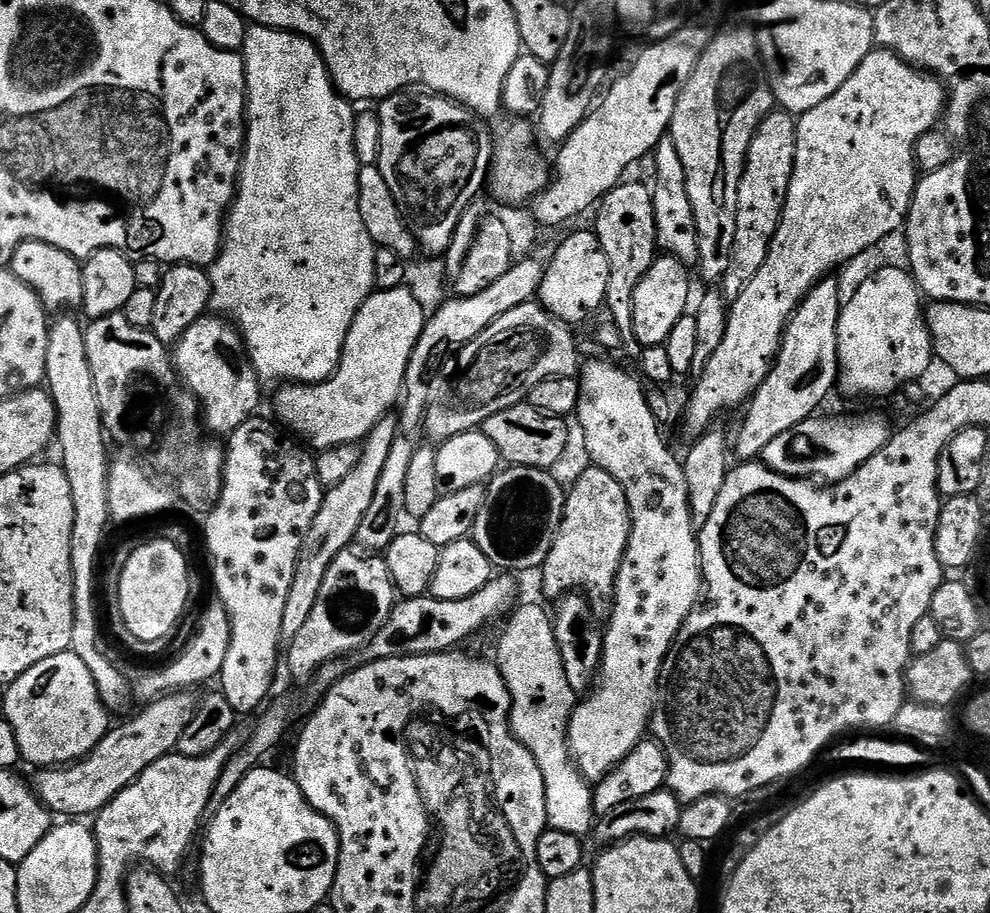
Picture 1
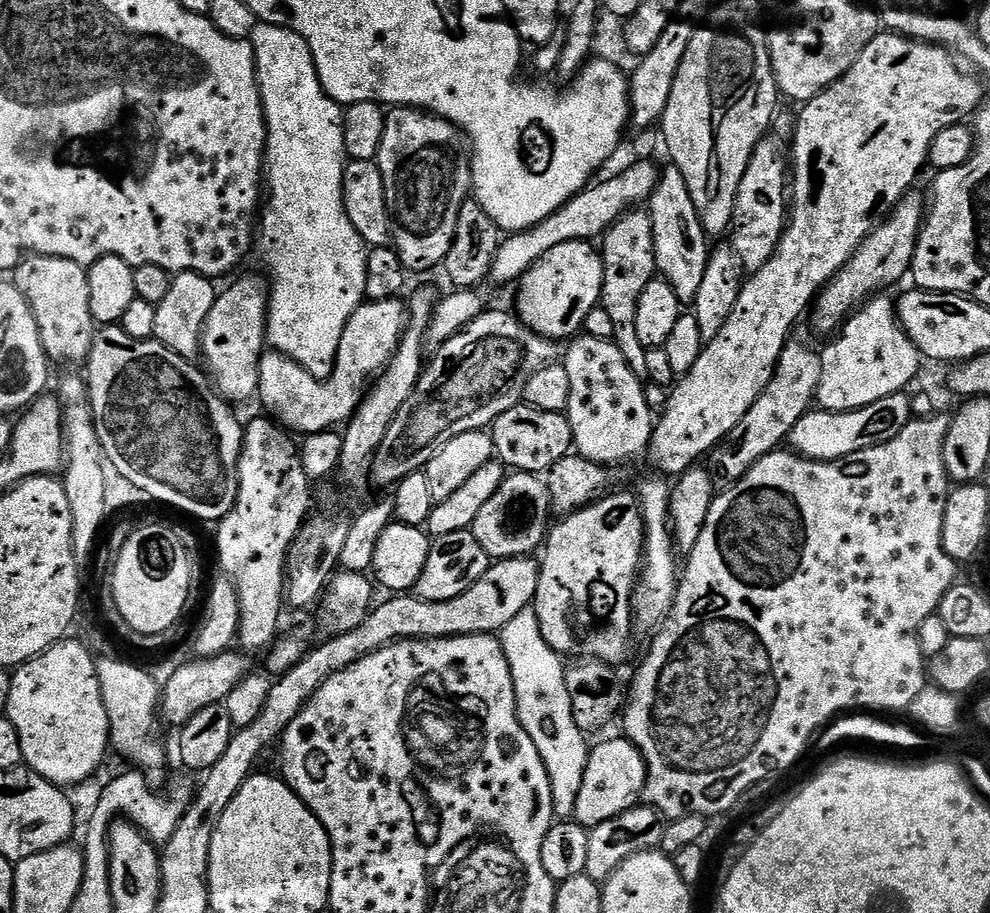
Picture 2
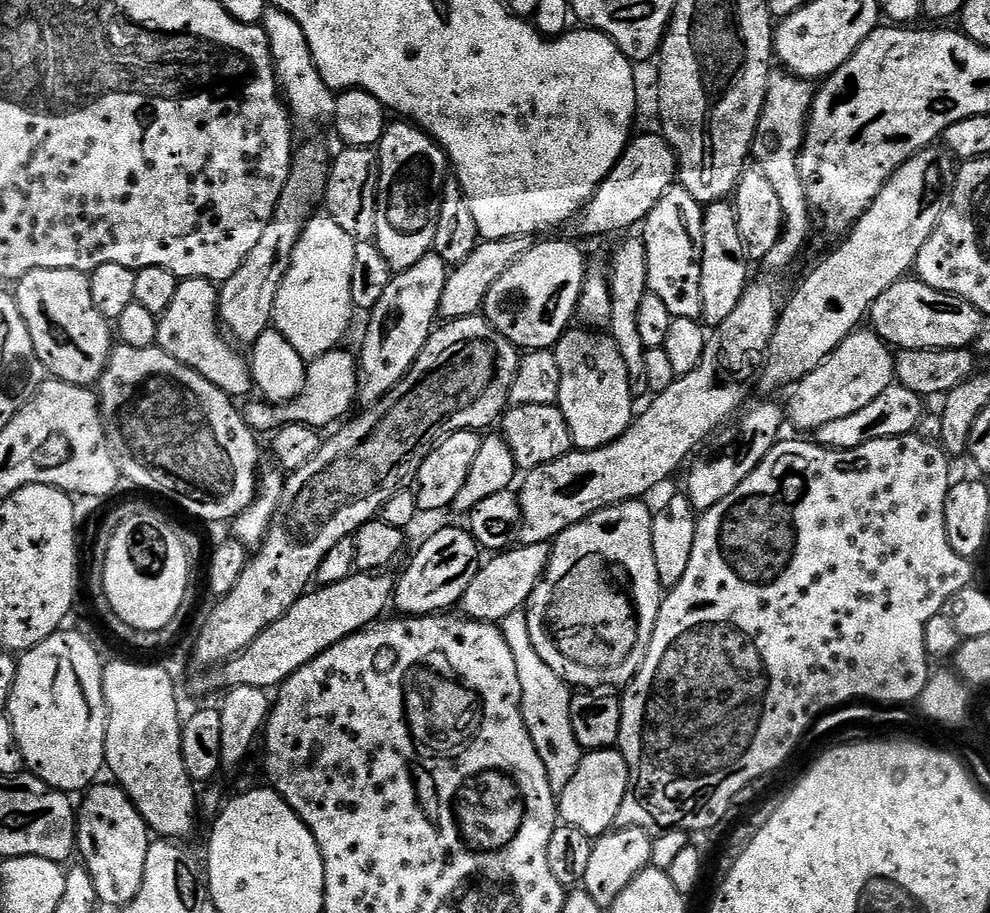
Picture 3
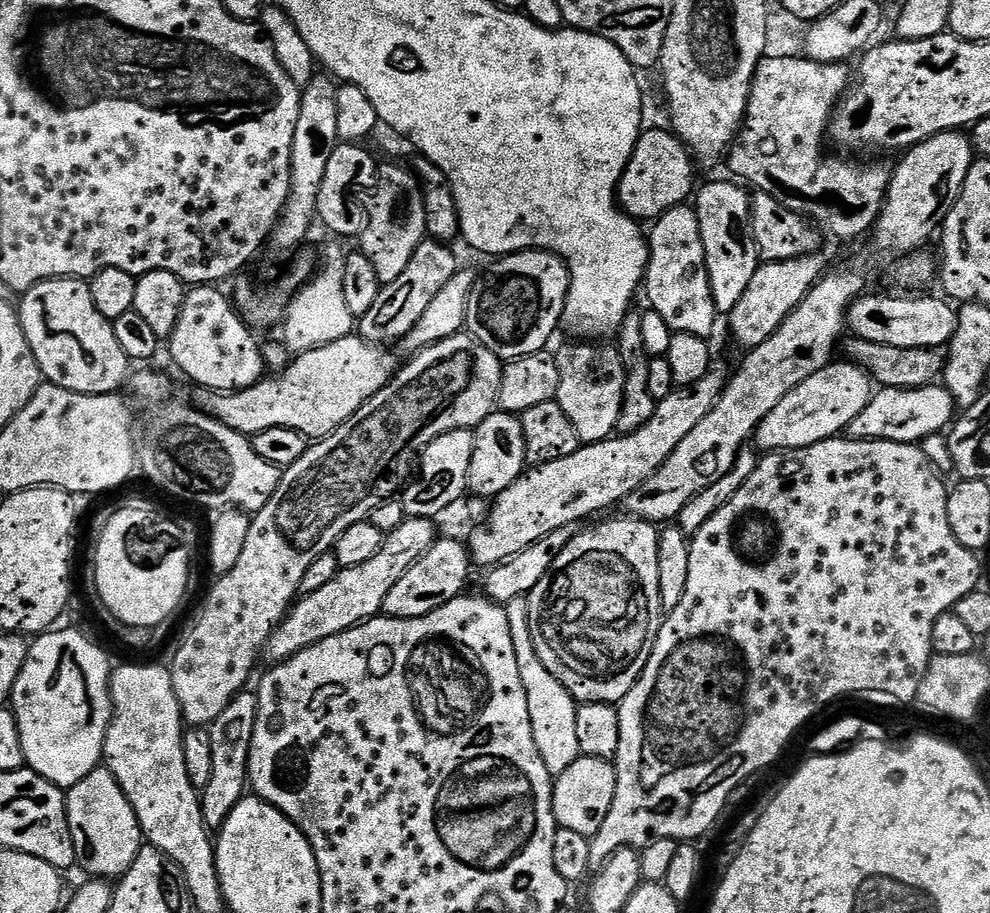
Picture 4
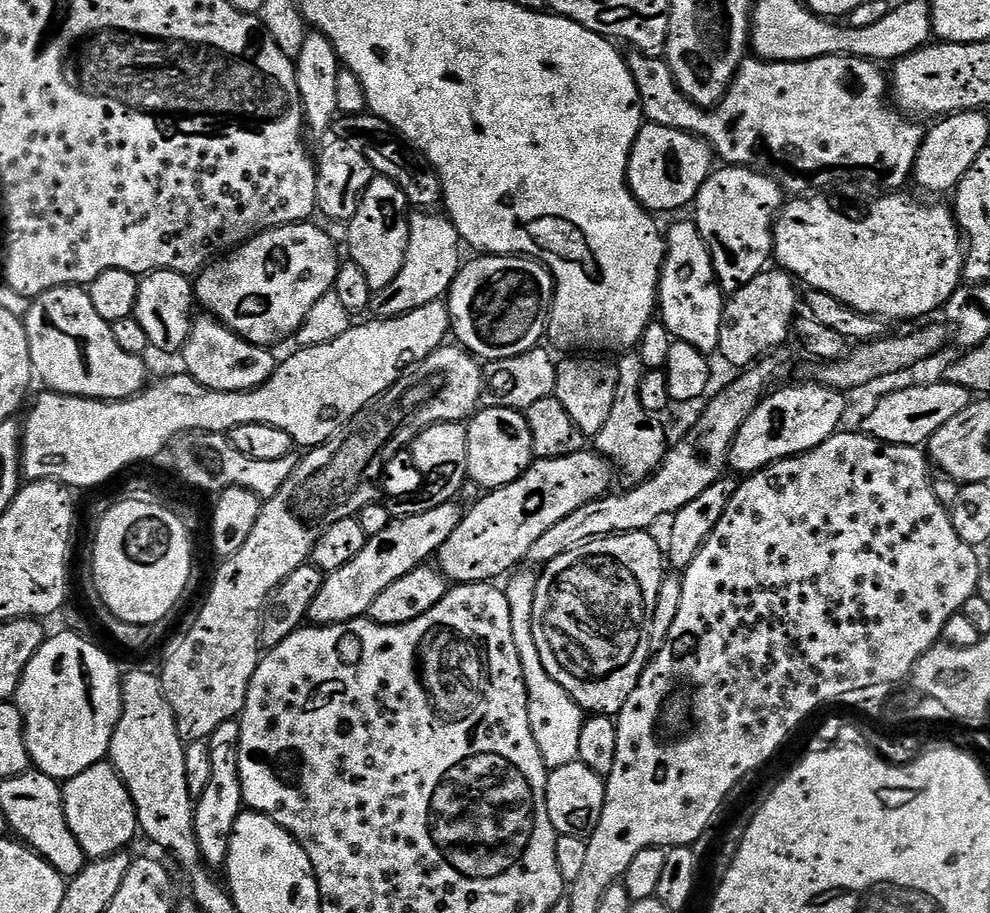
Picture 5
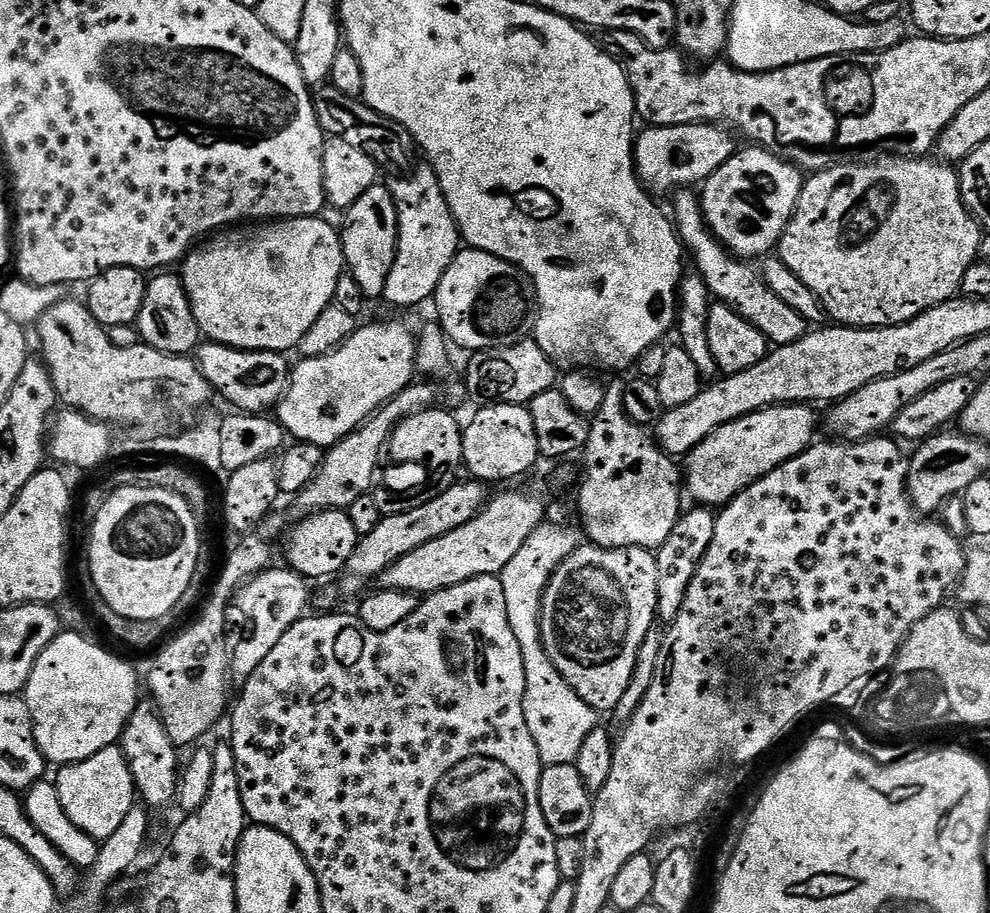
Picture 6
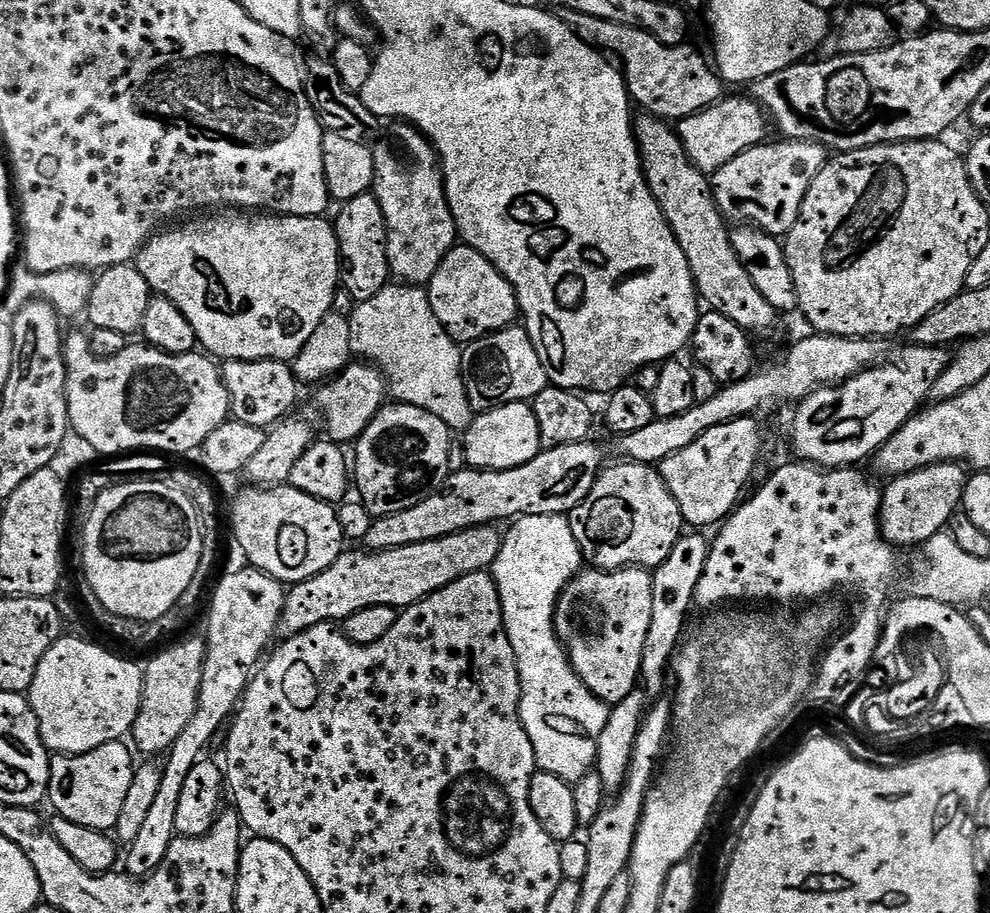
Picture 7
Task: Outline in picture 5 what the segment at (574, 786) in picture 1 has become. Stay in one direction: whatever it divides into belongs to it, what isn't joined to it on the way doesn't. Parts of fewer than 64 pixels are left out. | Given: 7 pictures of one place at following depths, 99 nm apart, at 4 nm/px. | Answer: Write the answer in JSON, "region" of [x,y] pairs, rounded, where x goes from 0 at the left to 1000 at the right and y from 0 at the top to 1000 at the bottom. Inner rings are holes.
{"region":[[[522,625],[514,640],[511,640],[513,658],[515,659],[515,686],[519,690],[519,708],[523,708],[523,721],[527,725],[529,746],[533,757],[533,781],[535,782],[535,800],[539,804],[539,813],[543,813],[543,821],[547,826],[547,835],[555,841],[572,839],[576,835],[585,832],[584,812],[588,805],[588,795],[592,788],[589,775],[582,766],[547,729],[547,721],[543,716],[543,703],[539,703],[539,651],[541,650],[542,628]],[[522,630],[522,631],[521,631]],[[521,631],[521,632],[520,632]]]}

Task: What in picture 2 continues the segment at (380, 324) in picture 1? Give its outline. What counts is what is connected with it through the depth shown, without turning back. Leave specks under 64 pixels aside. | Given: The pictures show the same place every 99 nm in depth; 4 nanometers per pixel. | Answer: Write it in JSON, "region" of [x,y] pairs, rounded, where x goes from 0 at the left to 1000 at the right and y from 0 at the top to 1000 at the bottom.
{"region":[[[397,326],[365,333],[345,364],[338,401],[328,416],[318,416],[307,402],[283,386],[268,384],[262,396],[262,427],[259,433],[268,449],[266,452],[288,472],[301,473],[303,478],[334,472],[351,463],[367,438],[371,414],[377,415],[389,405],[408,367],[412,340],[402,330]]]}

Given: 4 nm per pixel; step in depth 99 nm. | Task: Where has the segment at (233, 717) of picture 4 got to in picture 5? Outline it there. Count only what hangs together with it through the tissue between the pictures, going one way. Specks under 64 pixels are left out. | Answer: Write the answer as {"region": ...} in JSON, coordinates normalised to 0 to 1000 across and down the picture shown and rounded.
{"region":[[[241,788],[224,791],[220,800],[211,806],[212,820],[212,857],[208,857],[208,865],[197,877],[196,905],[205,945],[225,947],[230,940],[230,928],[234,917],[234,906],[242,895],[246,875],[242,860],[242,844],[240,843],[240,826],[242,825],[242,791]]]}

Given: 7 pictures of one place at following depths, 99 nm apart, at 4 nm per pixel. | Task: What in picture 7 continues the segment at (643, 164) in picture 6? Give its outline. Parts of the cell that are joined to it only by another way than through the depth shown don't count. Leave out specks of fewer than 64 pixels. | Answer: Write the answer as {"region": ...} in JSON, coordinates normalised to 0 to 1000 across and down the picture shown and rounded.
{"region":[[[737,105],[686,133],[687,154],[706,188],[721,189],[745,169],[773,157],[775,149],[772,148],[778,141],[778,131],[772,119],[759,107],[751,110],[747,105]]]}

